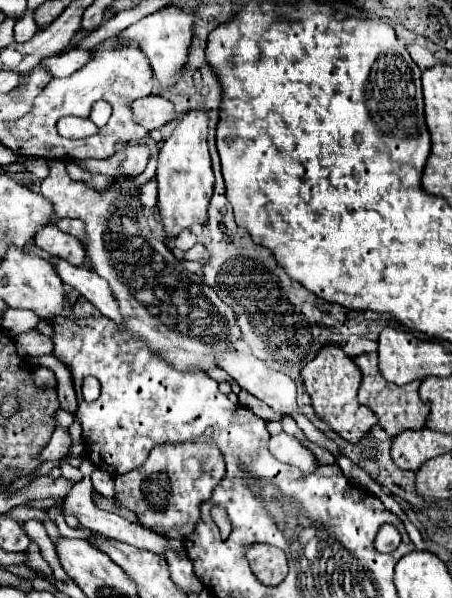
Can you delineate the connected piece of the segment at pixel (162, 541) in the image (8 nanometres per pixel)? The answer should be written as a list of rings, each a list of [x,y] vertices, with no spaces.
[[[85,458],[82,461],[79,470],[84,477],[79,483],[75,483],[75,487],[71,489],[71,493],[65,497],[65,501],[63,501],[63,513],[71,513],[71,515],[75,515],[75,517],[79,519],[79,523],[81,523],[83,527],[91,529],[91,531],[97,531],[97,533],[101,533],[101,535],[105,535],[105,537],[113,537],[113,539],[125,541],[125,543],[129,543],[129,545],[133,545],[133,547],[139,547],[139,549],[151,551],[151,553],[155,553],[155,555],[165,557],[167,551],[171,549],[171,551],[175,551],[177,555],[187,557],[187,549],[183,547],[181,541],[177,541],[177,539],[165,539],[163,535],[157,535],[155,531],[149,531],[149,529],[141,527],[139,523],[131,523],[131,521],[127,521],[125,517],[121,517],[121,515],[117,515],[117,513],[109,513],[109,511],[99,509],[99,507],[93,503],[93,499],[91,499],[93,487],[91,487],[90,476],[95,468],[95,465],[93,465],[88,458]]]

